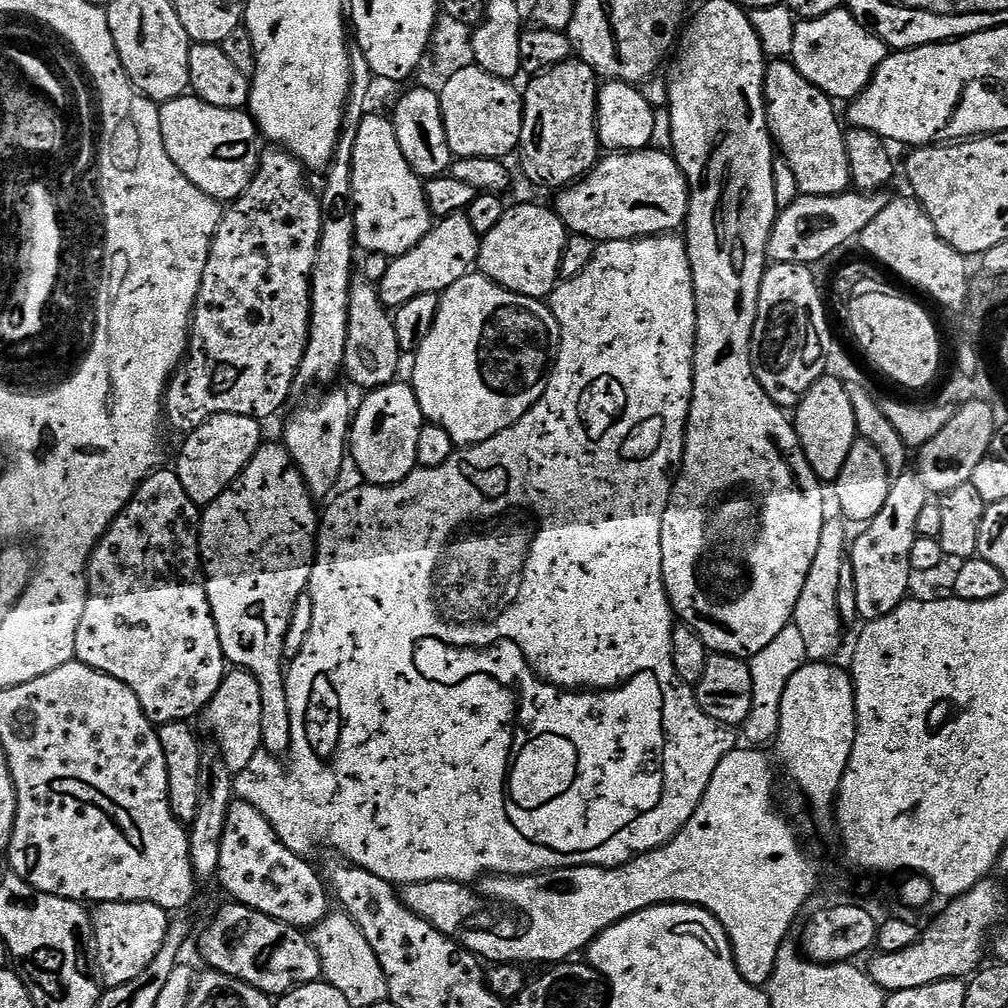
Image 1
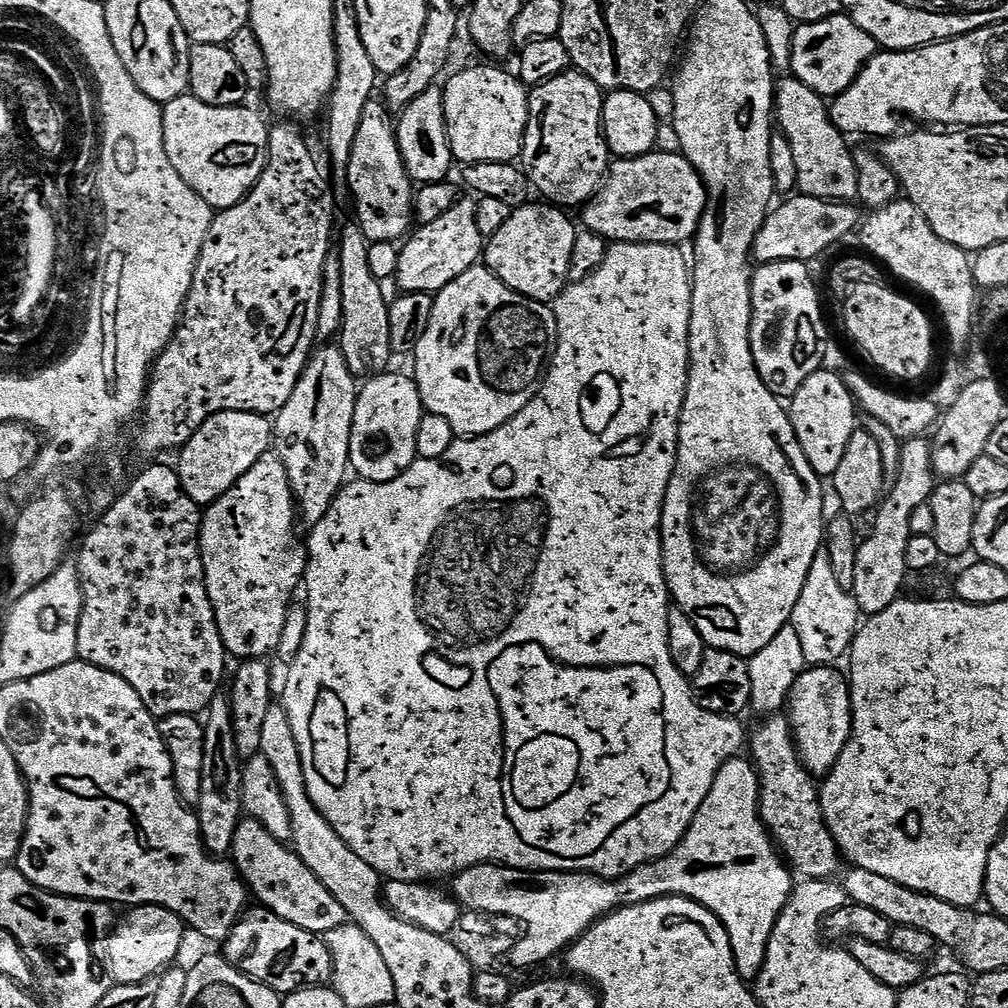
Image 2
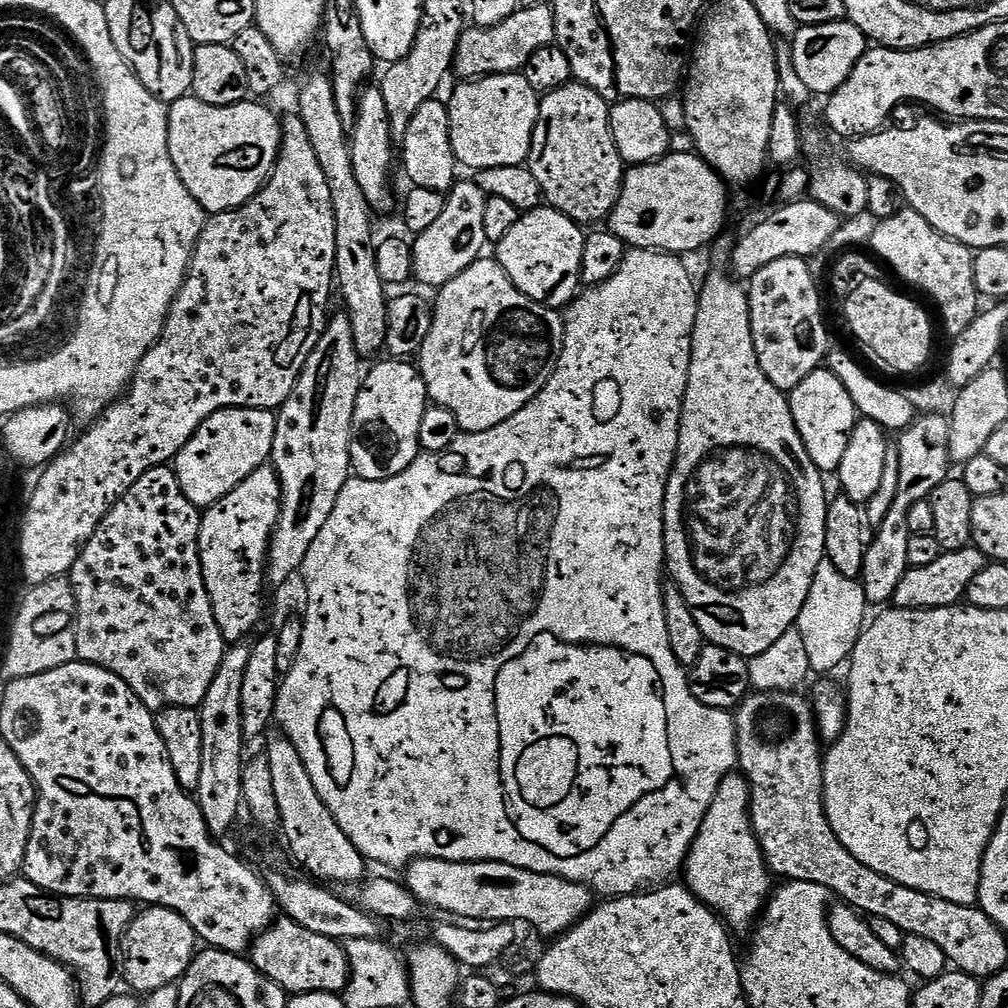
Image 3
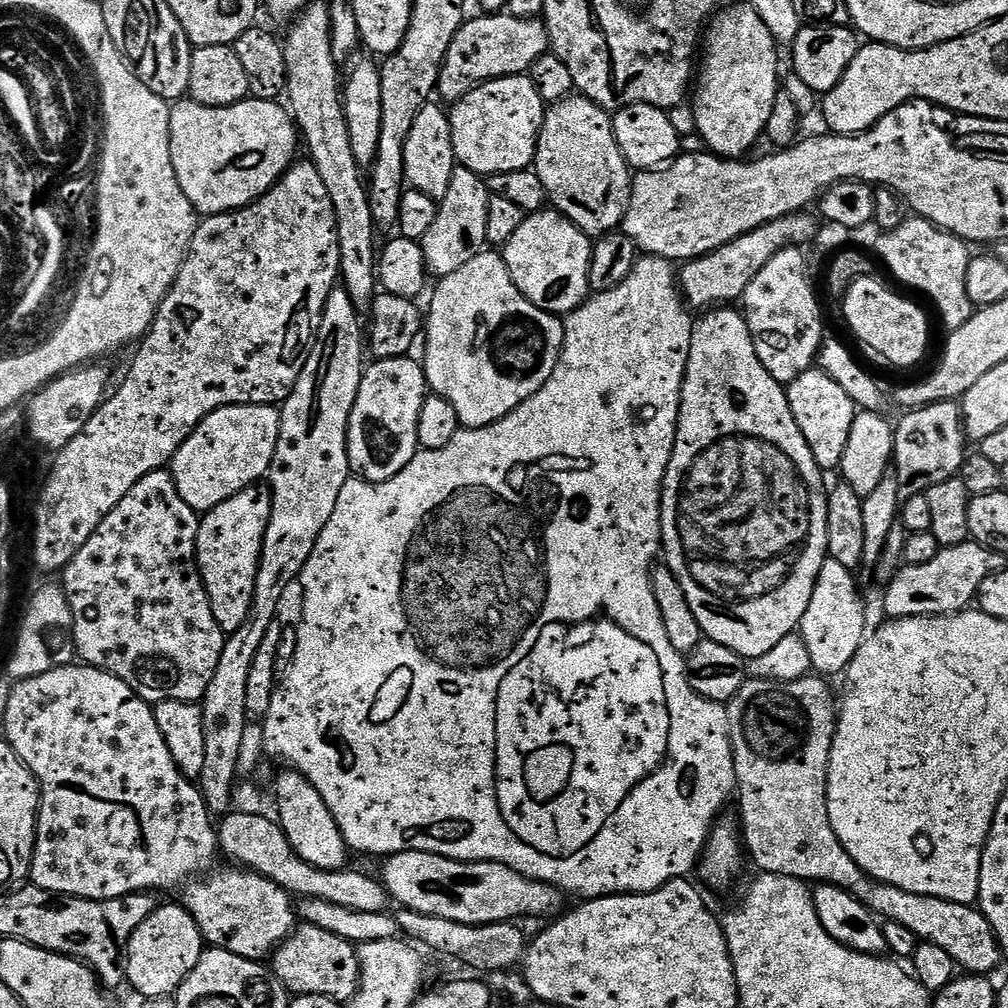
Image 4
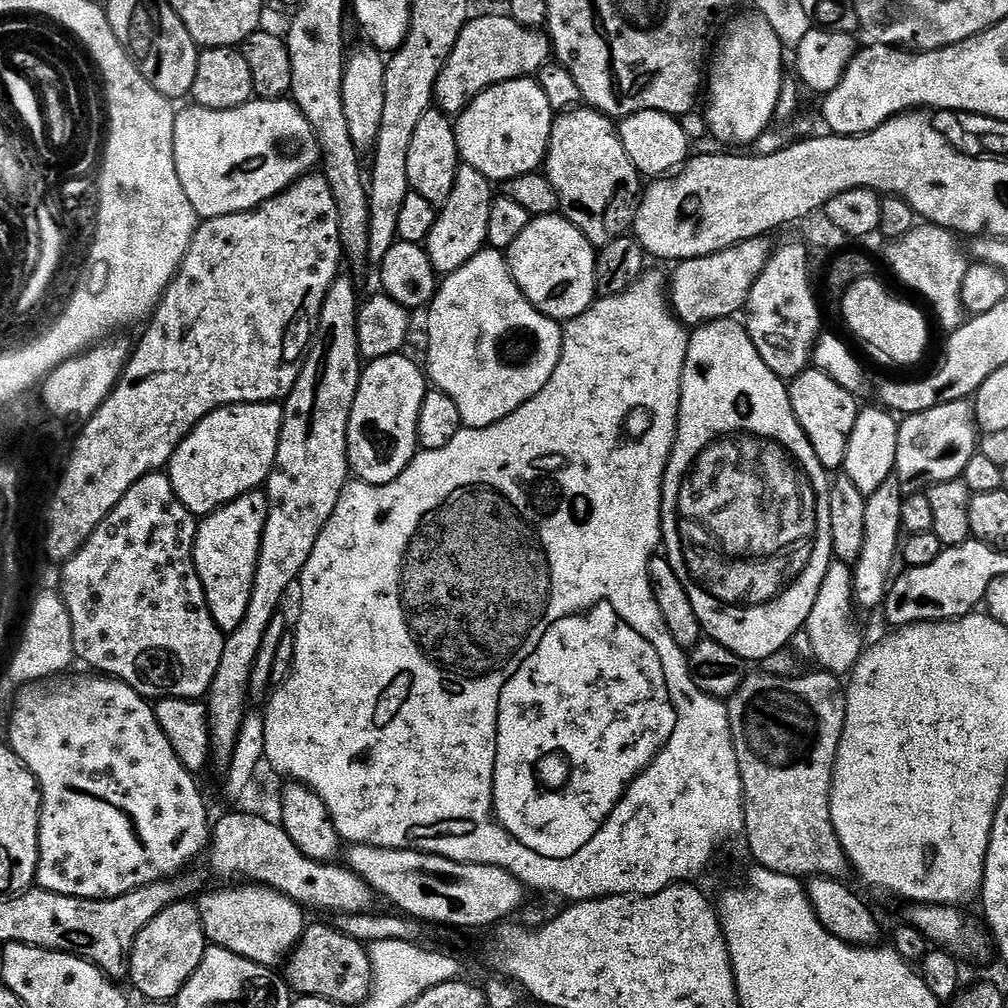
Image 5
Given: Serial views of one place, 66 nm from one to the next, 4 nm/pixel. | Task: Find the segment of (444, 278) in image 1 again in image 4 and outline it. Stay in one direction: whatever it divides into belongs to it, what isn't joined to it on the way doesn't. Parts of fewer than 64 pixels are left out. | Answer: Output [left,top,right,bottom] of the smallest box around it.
[422,167,490,278]

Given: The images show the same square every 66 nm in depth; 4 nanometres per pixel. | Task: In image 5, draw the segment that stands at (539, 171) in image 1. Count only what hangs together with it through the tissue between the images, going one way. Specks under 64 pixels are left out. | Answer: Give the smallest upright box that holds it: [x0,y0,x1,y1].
[544,106,644,250]

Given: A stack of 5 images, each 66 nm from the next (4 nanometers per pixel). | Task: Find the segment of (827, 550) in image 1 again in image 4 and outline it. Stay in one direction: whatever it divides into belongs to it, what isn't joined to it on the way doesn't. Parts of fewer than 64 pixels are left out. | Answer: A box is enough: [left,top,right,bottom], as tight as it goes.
[798,558,866,678]

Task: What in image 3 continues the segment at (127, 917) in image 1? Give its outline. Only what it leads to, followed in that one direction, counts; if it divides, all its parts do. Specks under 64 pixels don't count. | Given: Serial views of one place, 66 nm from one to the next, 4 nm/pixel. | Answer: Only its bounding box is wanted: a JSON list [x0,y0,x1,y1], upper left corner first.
[122,906,198,994]

